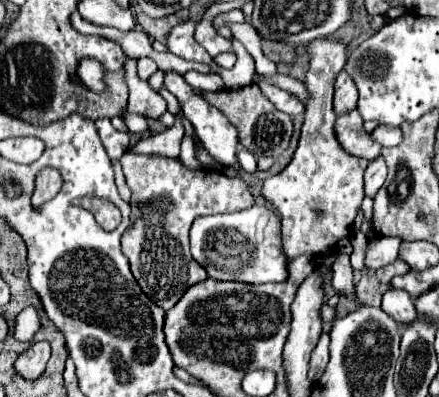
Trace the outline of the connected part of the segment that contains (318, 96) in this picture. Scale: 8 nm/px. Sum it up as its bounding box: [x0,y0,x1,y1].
[261,38,367,262]

